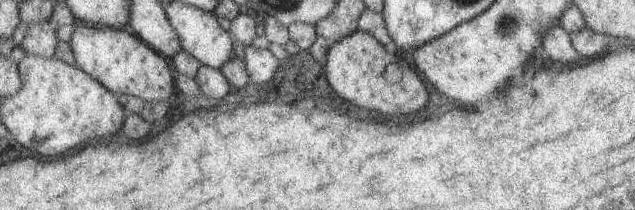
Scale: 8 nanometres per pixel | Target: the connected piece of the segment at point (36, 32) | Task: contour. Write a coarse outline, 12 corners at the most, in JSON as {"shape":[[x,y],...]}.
{"shape":[[31,24],[20,46],[27,55],[54,58],[58,26]]}

